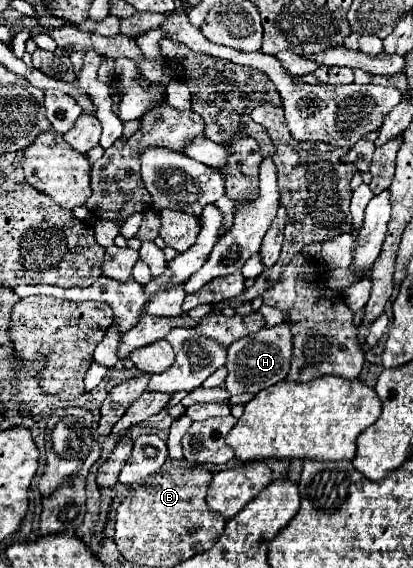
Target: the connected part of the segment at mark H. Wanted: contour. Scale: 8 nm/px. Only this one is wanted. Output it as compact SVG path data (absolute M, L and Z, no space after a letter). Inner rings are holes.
M280 323L276 327L264 327L258 333L252 333L248 337L238 339L228 347L228 377L226 377L226 389L230 395L238 393L258 393L266 387L272 387L274 383L286 379L288 367L292 359L292 331L290 323Z

